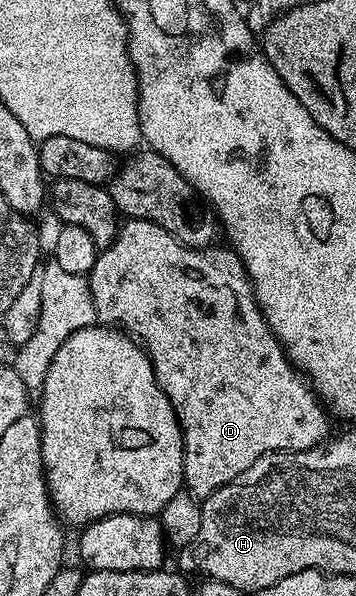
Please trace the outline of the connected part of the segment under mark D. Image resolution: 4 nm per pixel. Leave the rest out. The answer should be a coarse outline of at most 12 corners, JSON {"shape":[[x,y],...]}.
{"shape":[[129,219],[87,274],[198,499],[330,414],[229,247]]}

